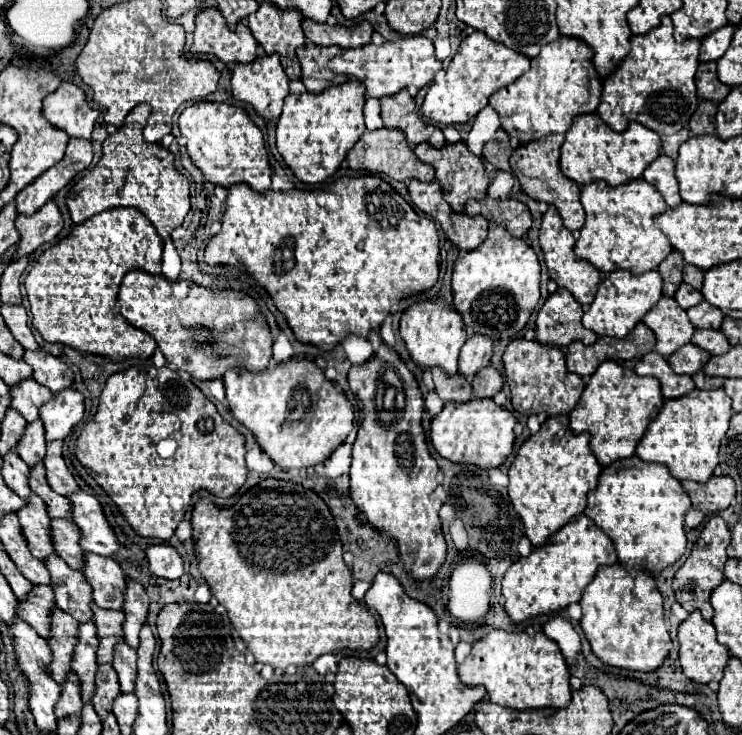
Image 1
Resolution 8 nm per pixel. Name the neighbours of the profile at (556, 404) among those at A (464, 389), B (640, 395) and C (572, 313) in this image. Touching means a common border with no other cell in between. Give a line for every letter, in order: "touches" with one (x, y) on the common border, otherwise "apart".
A: apart
B: touches (579, 397)
C: touches (548, 345)

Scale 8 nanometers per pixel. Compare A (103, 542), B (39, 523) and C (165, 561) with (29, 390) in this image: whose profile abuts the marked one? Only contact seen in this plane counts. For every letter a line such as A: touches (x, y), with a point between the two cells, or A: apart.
A: apart
B: apart
C: apart

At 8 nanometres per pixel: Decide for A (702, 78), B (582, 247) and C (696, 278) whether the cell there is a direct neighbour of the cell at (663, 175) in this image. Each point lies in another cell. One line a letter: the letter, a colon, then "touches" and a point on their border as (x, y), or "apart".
A: apart
B: touches (657, 190)
C: apart

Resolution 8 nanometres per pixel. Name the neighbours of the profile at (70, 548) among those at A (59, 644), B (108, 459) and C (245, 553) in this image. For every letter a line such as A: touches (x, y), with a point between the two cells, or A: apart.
A: apart
B: apart
C: apart

